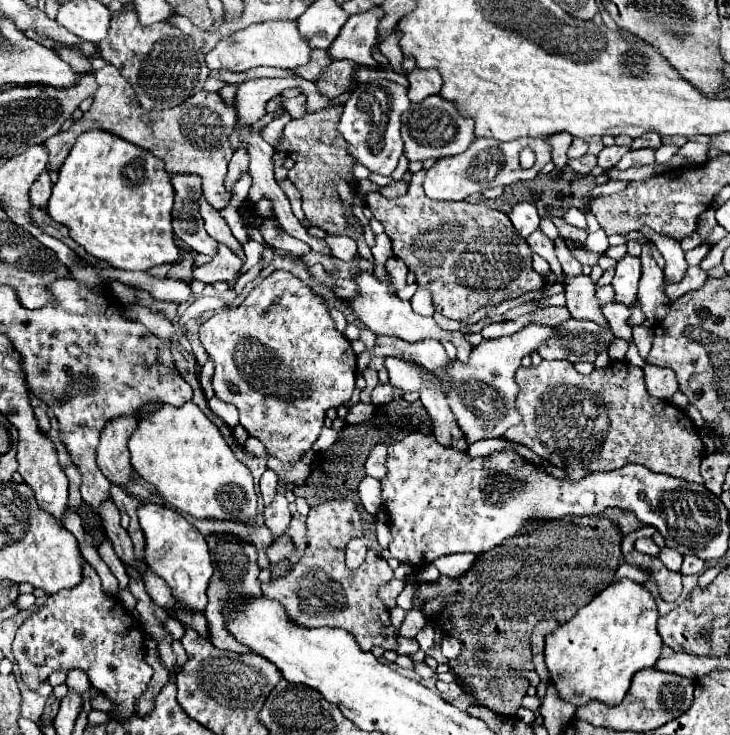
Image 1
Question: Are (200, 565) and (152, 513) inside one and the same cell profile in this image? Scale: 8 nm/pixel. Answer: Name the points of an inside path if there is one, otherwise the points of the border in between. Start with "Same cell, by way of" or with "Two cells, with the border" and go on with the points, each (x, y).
Same cell, by way of (178, 539)

